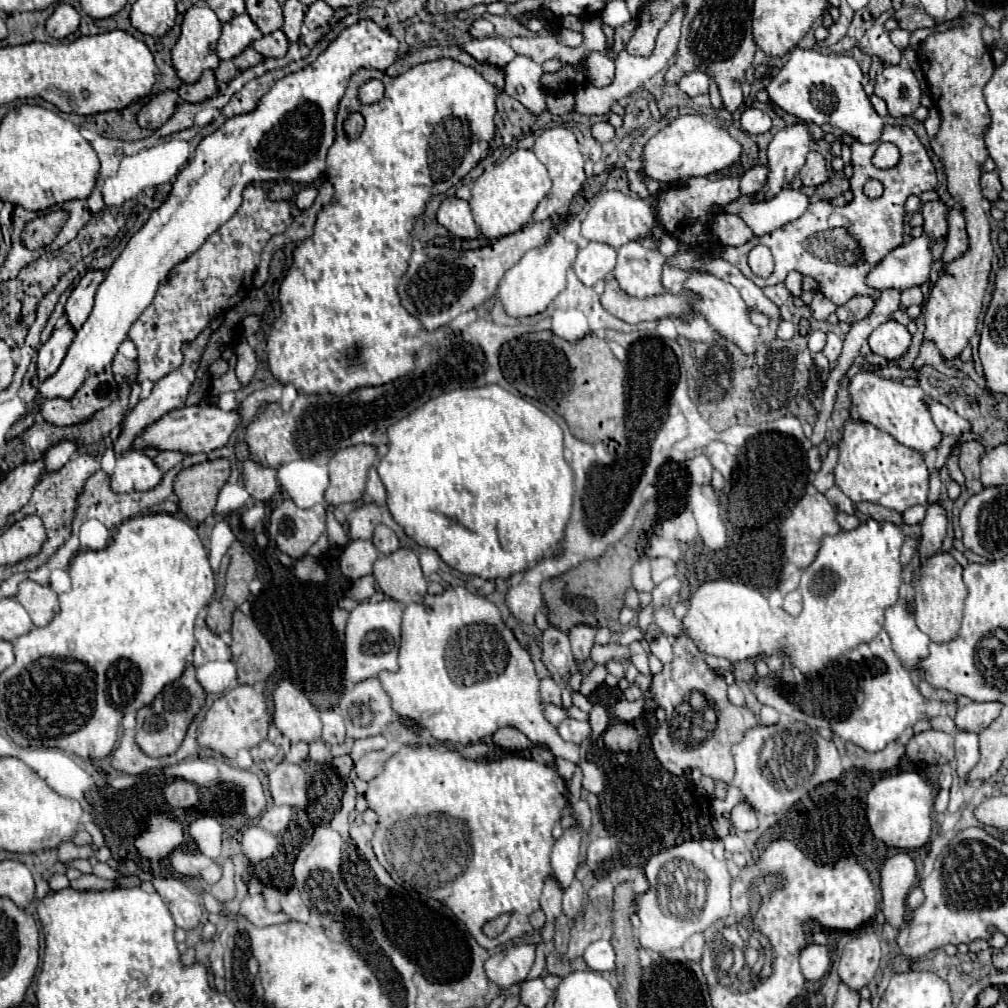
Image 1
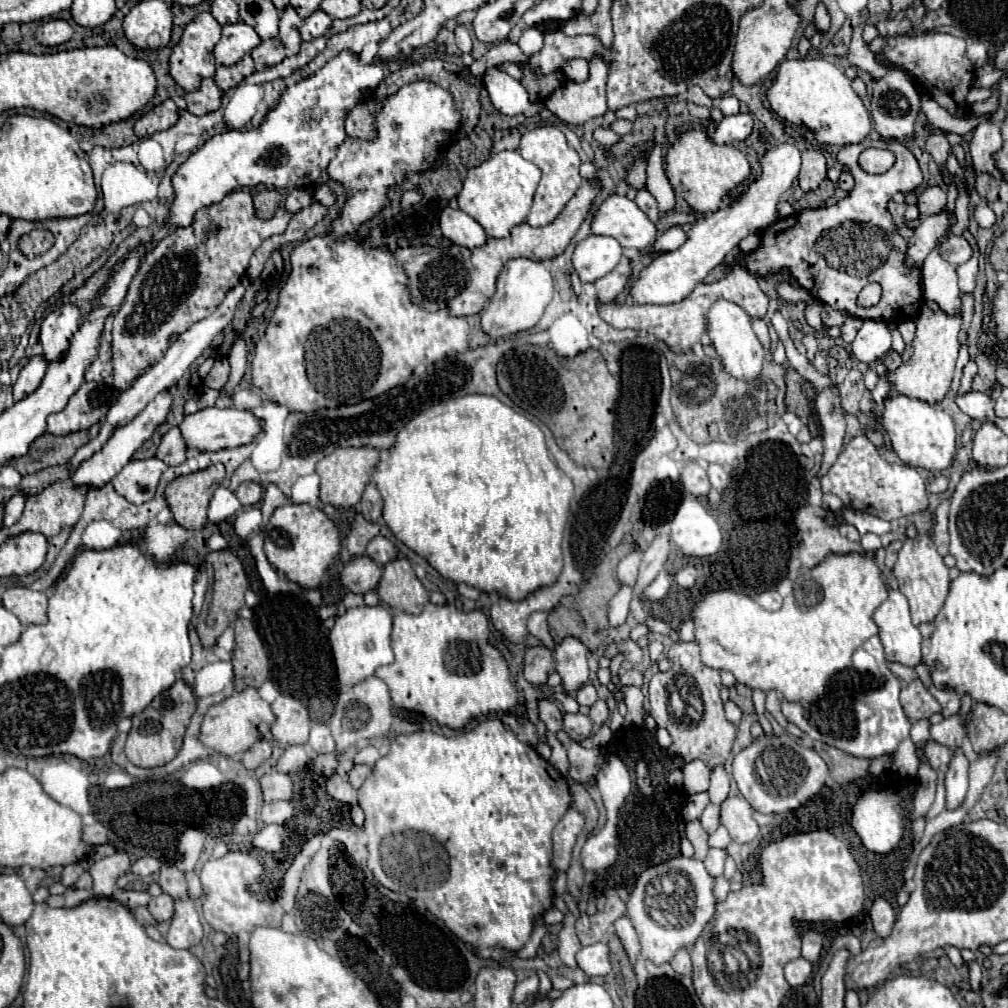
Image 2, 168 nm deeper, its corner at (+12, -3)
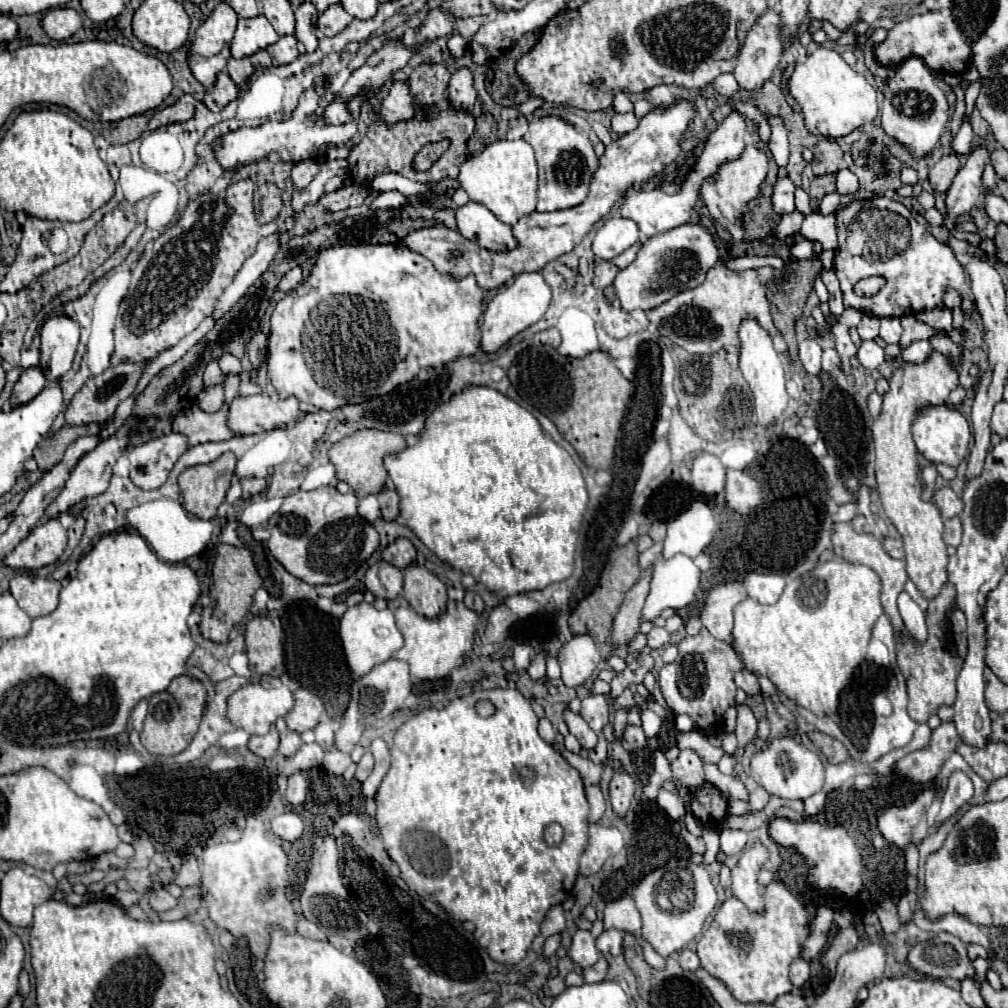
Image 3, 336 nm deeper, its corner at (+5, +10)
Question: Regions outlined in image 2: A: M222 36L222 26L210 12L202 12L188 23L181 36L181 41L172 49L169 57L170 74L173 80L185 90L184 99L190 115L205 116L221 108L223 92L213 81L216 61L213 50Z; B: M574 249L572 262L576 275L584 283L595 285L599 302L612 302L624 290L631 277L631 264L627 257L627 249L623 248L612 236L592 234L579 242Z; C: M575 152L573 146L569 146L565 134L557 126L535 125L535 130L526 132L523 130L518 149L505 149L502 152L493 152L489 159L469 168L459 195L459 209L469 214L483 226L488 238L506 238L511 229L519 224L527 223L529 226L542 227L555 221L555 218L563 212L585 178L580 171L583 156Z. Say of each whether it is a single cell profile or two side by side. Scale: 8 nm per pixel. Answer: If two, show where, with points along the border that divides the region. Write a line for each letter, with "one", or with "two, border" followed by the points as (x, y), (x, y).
A: two, border (211, 77), (206, 77), (197, 88), (186, 92)
B: two, border (626, 256), (607, 273), (598, 277), (593, 282)
C: two, border (518, 149), (541, 172), (530, 209), (525, 218), (526, 222)

